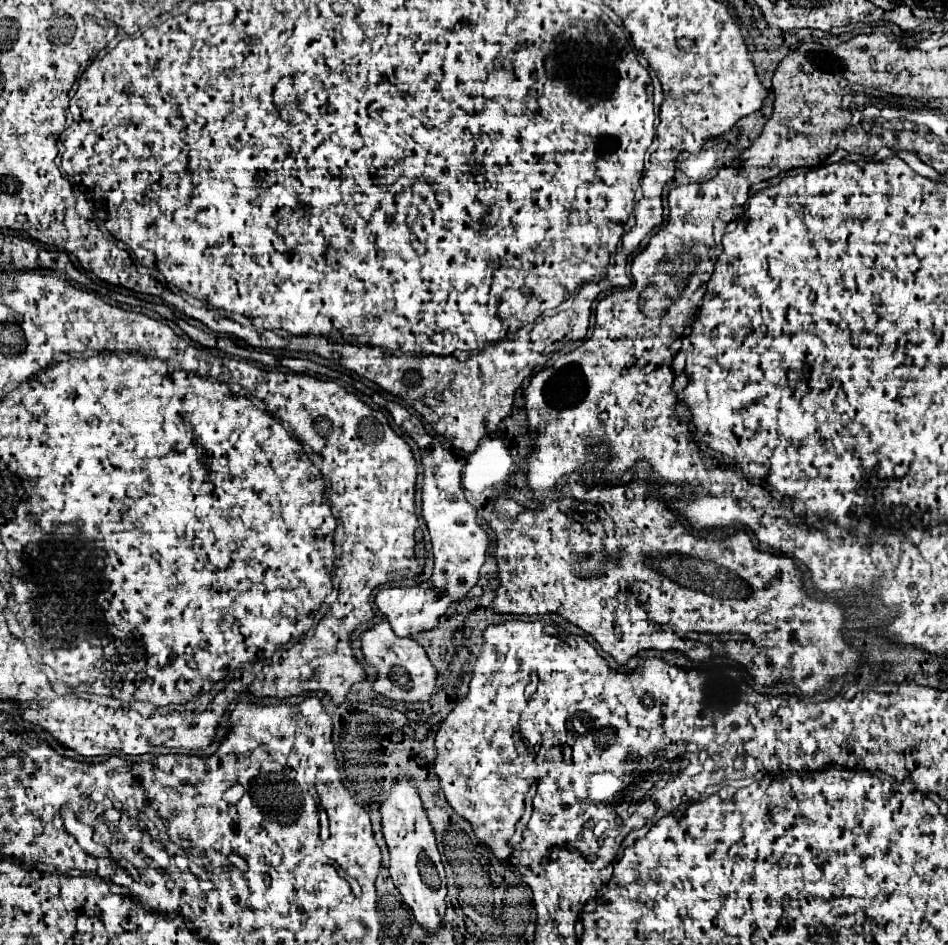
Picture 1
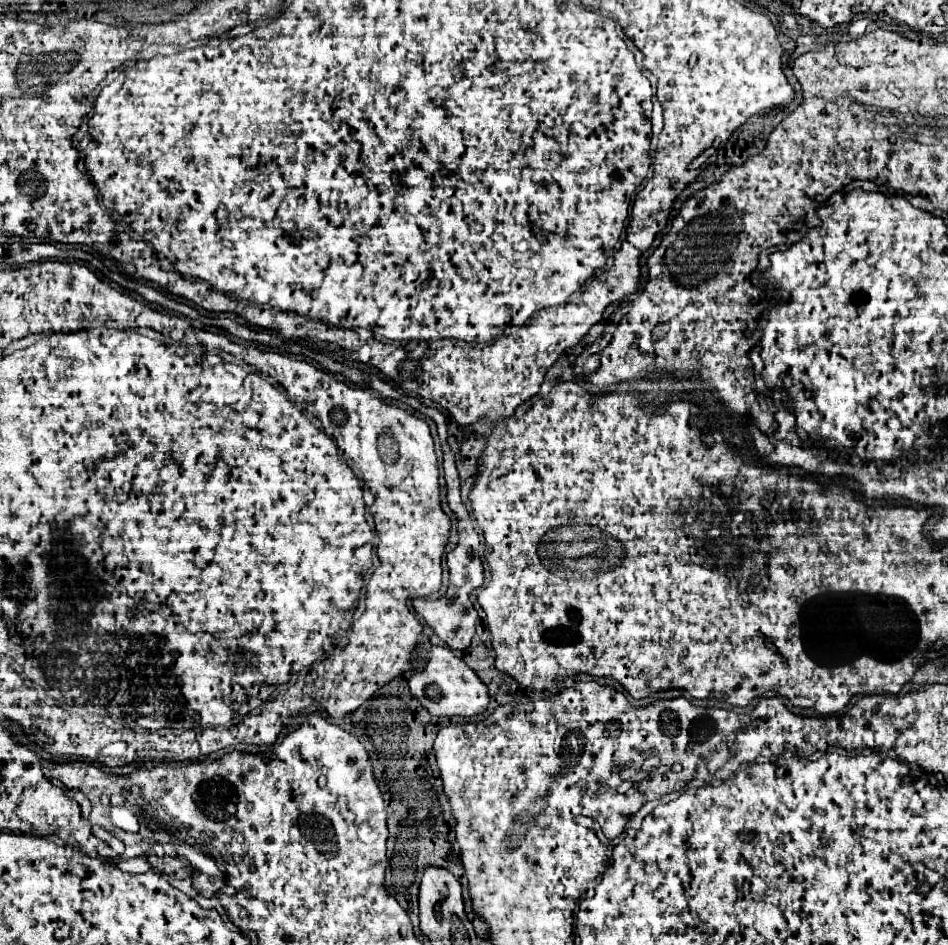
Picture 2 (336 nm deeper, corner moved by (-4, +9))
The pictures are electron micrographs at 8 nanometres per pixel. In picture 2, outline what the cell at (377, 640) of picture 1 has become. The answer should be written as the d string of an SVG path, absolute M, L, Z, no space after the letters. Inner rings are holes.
M434 645L430 647L428 653L430 653L430 661L426 661L426 667L408 679L408 687L412 695L420 701L420 705L426 707L432 715L472 717L486 711L490 695L486 685L478 679L478 675L448 647Z

